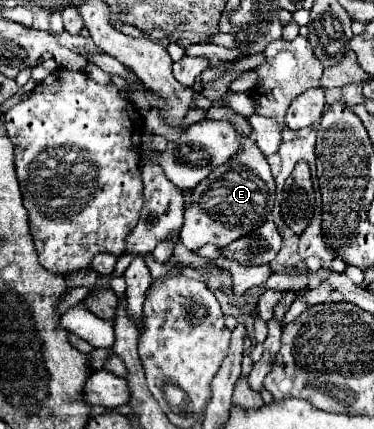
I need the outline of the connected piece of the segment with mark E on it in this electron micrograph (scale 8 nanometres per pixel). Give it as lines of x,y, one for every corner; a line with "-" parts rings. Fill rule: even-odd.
246,138
246,146
234,158
230,158
226,166
218,166
218,170
214,170
192,190
192,204
184,214
180,242
188,250
196,252
204,244
224,248
230,242
254,232
260,226
260,220
264,224
272,214
274,190
276,184
262,150
254,140

